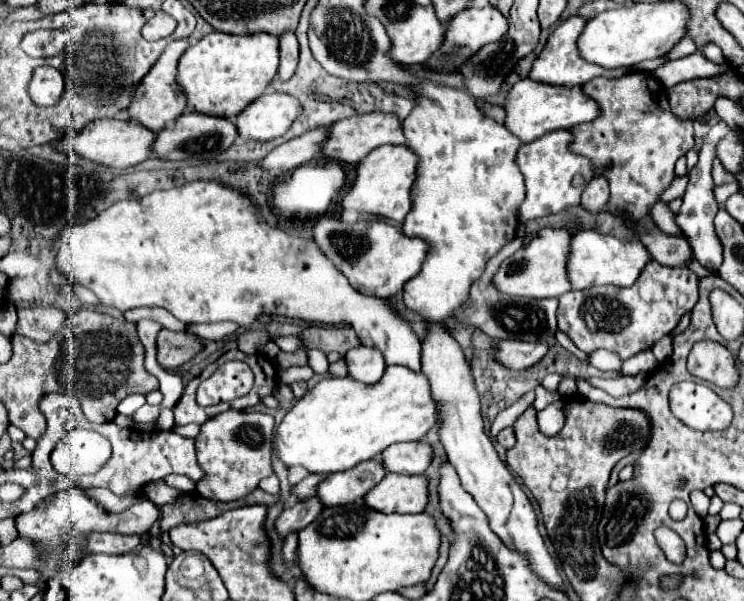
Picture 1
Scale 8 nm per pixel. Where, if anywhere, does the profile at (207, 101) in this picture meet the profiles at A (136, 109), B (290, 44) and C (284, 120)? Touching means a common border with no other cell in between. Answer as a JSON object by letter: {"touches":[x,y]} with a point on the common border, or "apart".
{"A":{"touches":[177,74]},"B":{"touches":[278,50]},"C":{"touches":[249,104]}}

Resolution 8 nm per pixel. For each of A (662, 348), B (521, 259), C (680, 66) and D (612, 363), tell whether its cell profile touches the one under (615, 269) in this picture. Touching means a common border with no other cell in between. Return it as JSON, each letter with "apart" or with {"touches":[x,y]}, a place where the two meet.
{"A":"apart","B":{"touches":[567,261]},"C":"apart","D":"apart"}

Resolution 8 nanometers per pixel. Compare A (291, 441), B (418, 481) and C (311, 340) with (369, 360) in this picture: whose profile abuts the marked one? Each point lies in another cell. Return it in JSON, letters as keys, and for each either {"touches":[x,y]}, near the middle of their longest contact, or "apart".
{"A":{"touches":[367,382]},"B":"apart","C":{"touches":[351,348]}}

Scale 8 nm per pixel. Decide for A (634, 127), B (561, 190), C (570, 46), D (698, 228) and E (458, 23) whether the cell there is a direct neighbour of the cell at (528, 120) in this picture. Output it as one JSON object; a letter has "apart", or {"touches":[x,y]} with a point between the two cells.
{"A":{"touches":[597,105]},"B":{"touches":[545,134]},"C":{"touches":[553,85]},"D":"apart","E":"apart"}

